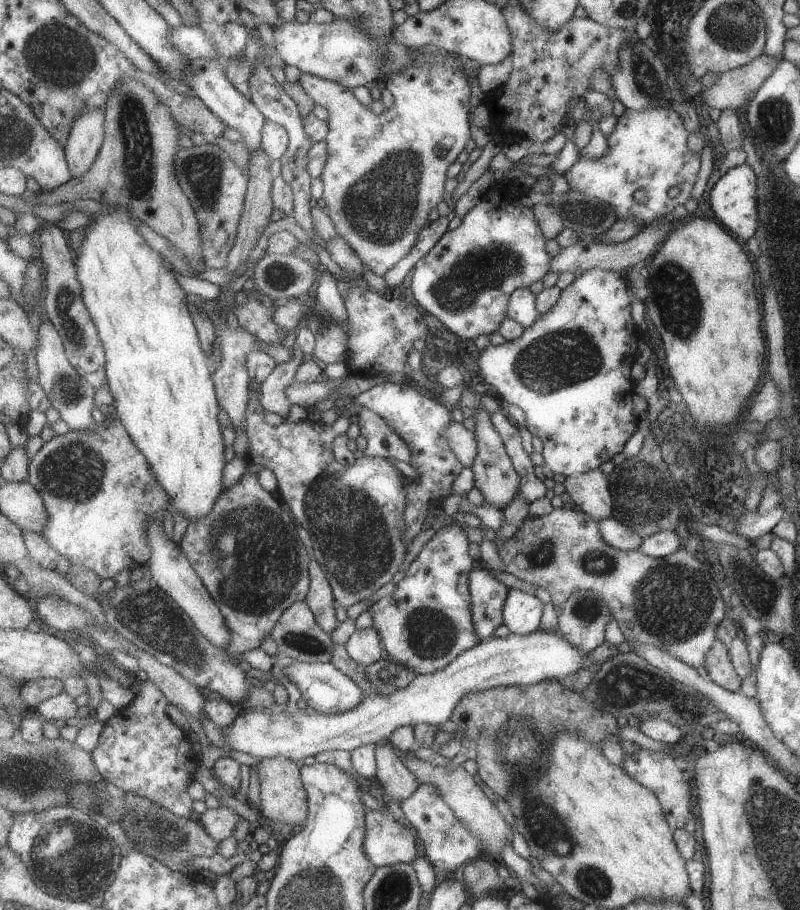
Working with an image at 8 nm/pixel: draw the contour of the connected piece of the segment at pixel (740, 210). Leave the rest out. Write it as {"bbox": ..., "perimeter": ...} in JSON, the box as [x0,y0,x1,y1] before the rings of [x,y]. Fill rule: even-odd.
{"bbox":[709,163,759,242],"perimeter":[[[746,163],[736,167],[730,167],[719,177],[710,190],[709,206],[722,227],[727,228],[731,234],[739,236],[741,242],[751,238],[757,226],[759,213],[755,203],[756,176],[751,167]]]}

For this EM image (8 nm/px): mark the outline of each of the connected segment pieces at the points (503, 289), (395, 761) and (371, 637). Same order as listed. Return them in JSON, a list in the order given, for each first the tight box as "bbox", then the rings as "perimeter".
[{"bbox":[411,182,552,340],"perimeter":[[[513,182],[495,183],[483,192],[482,198],[464,216],[461,225],[448,230],[443,238],[415,265],[411,278],[412,294],[421,307],[461,338],[475,340],[479,335],[496,333],[508,317],[511,295],[533,282],[543,280],[552,270],[552,257],[547,252],[547,240],[535,207],[523,206],[519,198],[529,190]]]},{"bbox":[376,744,422,804],"perimeter":[[[379,744],[376,748],[378,758],[379,784],[392,800],[401,804],[411,798],[422,782],[419,777],[403,762],[391,744]]]},{"bbox":[348,626,386,667],"perimeter":[[[373,626],[368,629],[356,630],[350,638],[348,650],[353,660],[364,667],[371,666],[386,657],[382,638]]]}]

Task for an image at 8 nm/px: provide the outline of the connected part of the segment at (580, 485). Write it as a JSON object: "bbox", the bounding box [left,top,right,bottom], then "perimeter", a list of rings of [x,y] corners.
{"bbox":[562,469,613,522],"perimeter":[[[593,469],[579,476],[566,477],[562,480],[568,494],[571,496],[574,504],[580,506],[580,510],[587,516],[593,517],[596,522],[603,519],[609,519],[613,512],[613,501],[610,488],[607,484],[607,477],[598,469]]]}

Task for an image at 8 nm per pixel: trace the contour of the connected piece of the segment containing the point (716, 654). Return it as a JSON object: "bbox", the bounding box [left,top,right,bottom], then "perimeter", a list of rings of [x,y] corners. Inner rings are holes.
{"bbox":[703,639,741,691],"perimeter":[[[715,639],[707,649],[703,662],[707,675],[715,684],[728,691],[740,688],[741,678],[731,664],[728,648],[719,639]]]}

